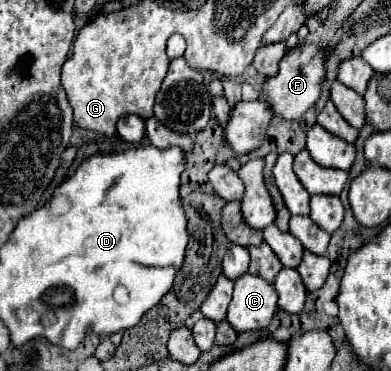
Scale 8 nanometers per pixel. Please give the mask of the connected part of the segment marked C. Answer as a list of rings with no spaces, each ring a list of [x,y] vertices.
[[[244,273],[234,281],[234,295],[226,313],[226,321],[236,333],[254,331],[266,327],[276,313],[276,289],[250,273]]]

